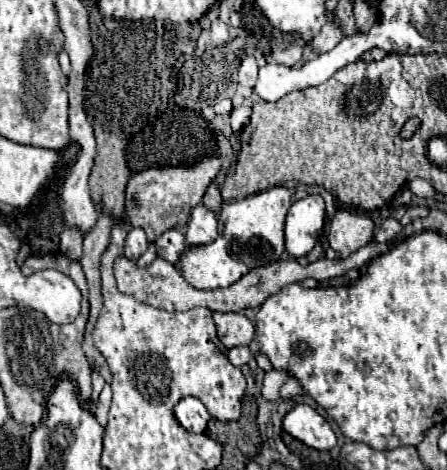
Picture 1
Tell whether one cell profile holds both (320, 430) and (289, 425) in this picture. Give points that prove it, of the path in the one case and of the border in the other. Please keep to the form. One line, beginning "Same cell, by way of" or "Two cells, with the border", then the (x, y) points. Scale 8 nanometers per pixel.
Same cell, by way of (316, 427), (308, 421)

